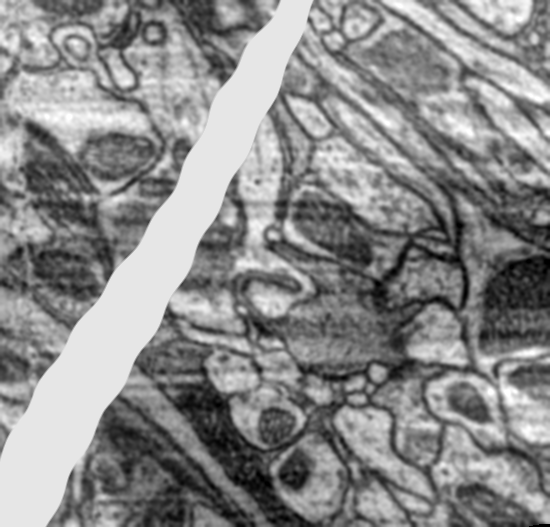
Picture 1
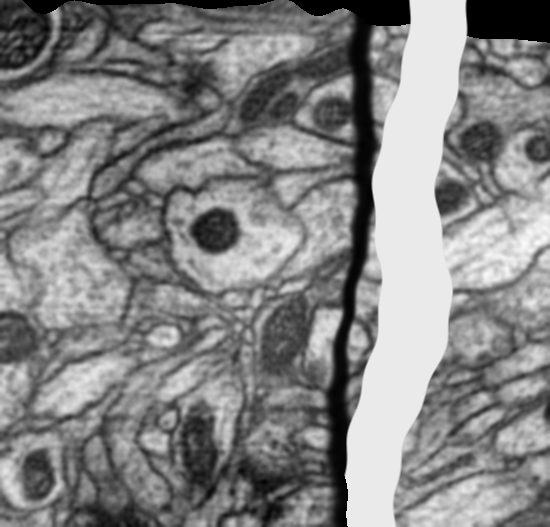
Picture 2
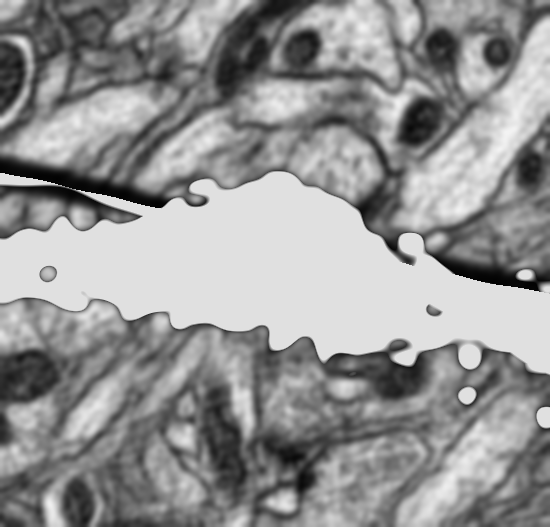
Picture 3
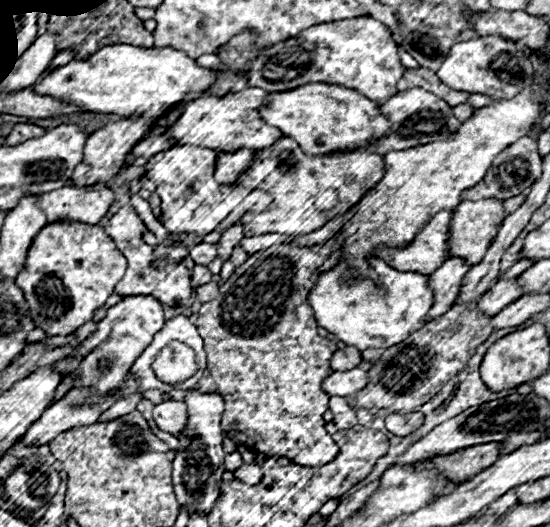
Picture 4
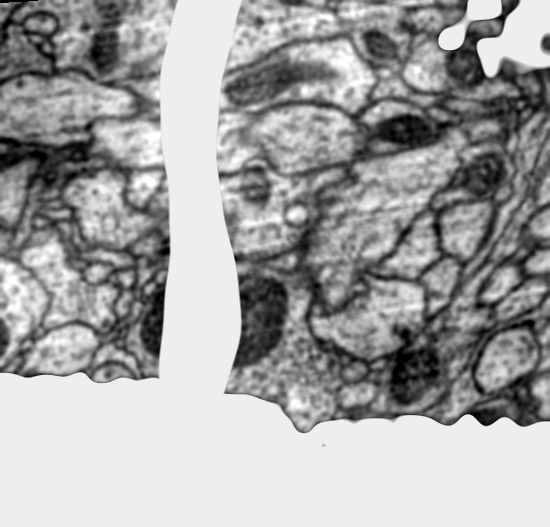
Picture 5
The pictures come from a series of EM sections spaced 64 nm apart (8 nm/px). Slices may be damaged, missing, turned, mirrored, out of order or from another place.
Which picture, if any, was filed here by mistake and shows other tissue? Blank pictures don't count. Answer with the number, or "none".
1

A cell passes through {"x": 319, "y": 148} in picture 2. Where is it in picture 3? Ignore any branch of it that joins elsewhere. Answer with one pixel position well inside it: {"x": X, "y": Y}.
{"x": 274, "y": 101}

